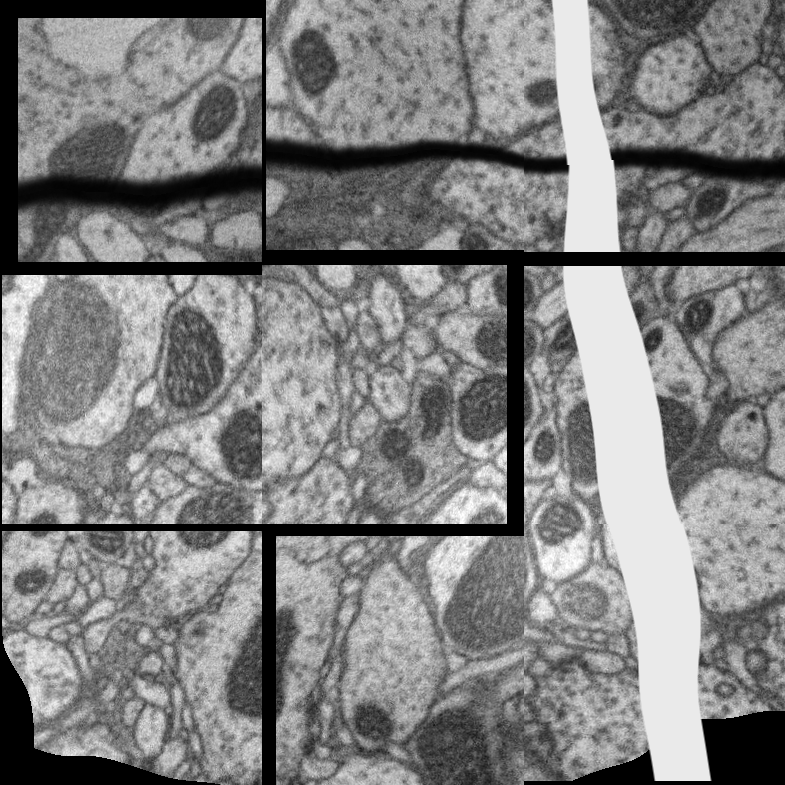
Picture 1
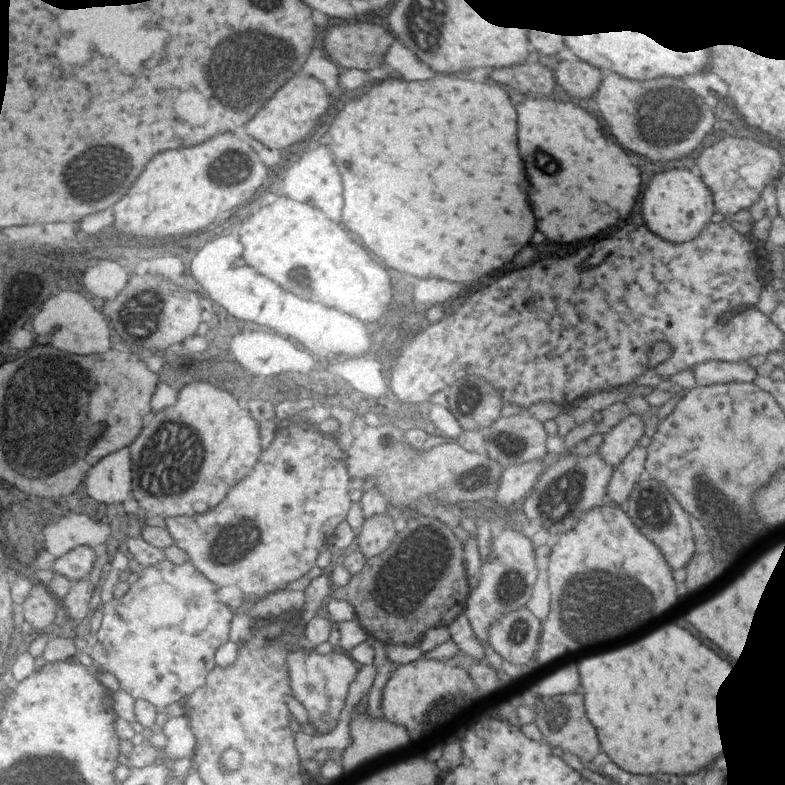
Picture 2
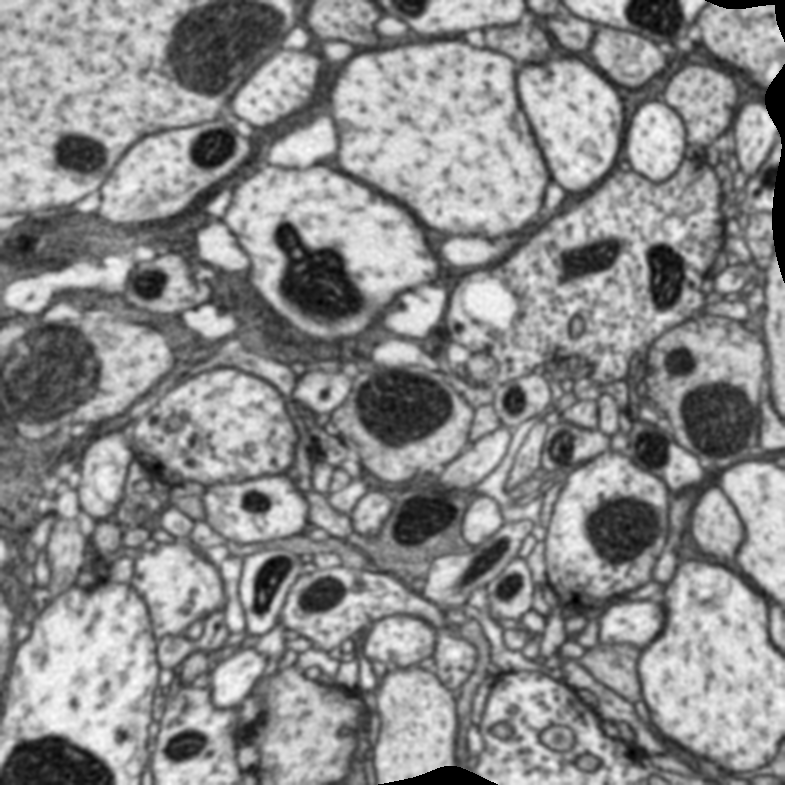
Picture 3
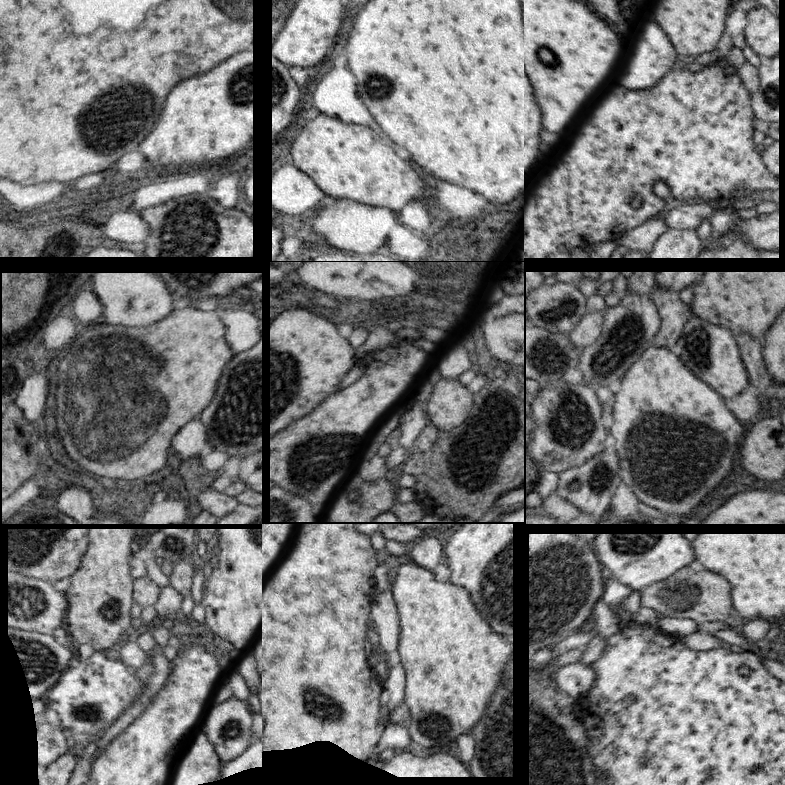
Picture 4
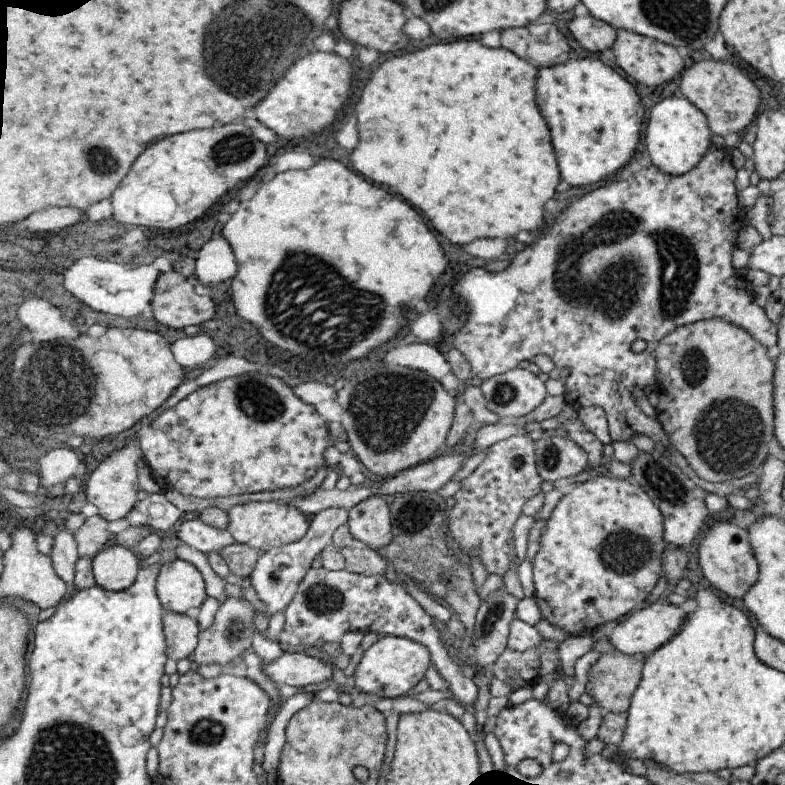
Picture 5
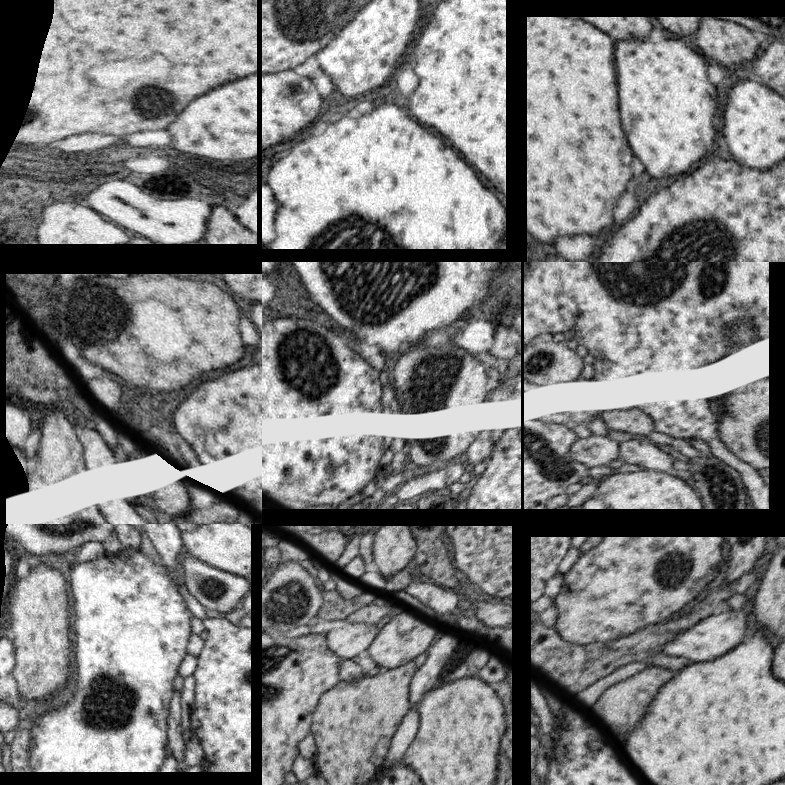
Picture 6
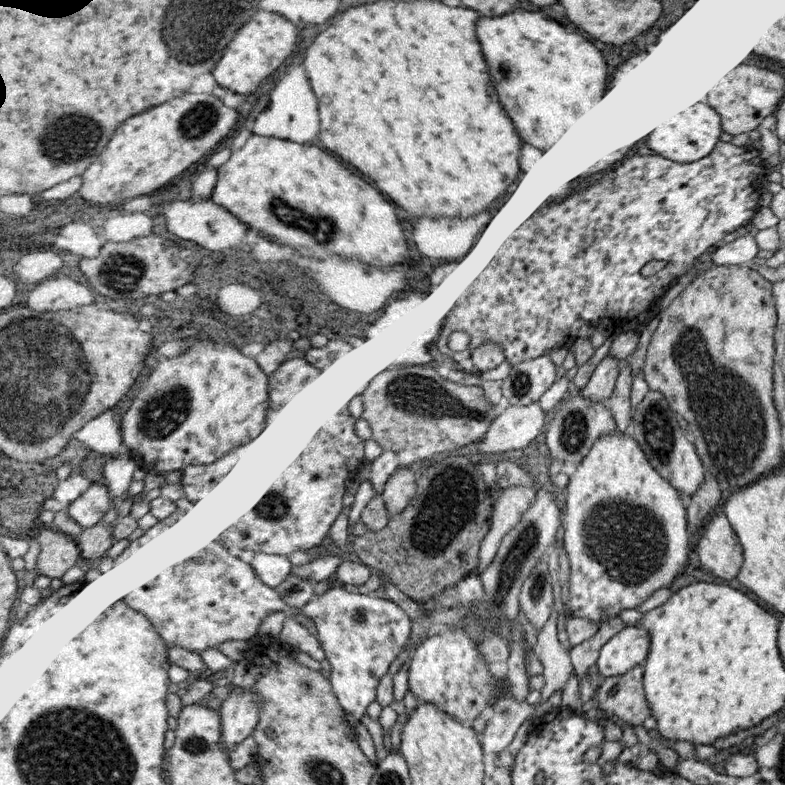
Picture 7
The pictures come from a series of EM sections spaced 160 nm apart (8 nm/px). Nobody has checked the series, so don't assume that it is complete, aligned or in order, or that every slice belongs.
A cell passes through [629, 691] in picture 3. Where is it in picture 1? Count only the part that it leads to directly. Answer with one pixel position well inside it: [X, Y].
[603, 598]

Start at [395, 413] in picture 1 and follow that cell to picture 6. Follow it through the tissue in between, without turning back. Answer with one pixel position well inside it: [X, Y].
[394, 550]

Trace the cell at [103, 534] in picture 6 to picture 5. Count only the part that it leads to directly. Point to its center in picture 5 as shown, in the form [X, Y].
[29, 575]

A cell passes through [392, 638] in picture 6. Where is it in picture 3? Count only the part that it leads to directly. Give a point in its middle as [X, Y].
[398, 640]

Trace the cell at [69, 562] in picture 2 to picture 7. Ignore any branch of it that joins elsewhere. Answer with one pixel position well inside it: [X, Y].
[95, 504]

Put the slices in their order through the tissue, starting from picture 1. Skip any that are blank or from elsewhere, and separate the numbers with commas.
1, 4, 2, 7, 3, 5, 6

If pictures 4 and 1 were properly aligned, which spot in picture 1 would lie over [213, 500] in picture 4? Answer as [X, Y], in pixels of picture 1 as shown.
[157, 485]

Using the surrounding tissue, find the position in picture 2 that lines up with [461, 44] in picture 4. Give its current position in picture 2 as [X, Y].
[439, 132]

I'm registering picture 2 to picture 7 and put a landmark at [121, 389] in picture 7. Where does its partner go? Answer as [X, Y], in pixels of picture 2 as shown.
[130, 437]

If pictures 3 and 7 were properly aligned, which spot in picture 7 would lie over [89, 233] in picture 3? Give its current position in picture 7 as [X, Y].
[75, 221]

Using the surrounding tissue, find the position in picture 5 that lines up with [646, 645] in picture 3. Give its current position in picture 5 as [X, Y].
[637, 646]

